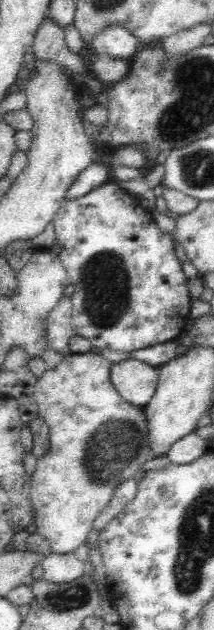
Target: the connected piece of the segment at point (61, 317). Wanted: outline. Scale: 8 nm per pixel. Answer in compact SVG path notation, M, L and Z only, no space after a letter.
M71 297L60 298L57 305L47 314L46 341L48 348L68 355L70 337L75 334L72 324Z

